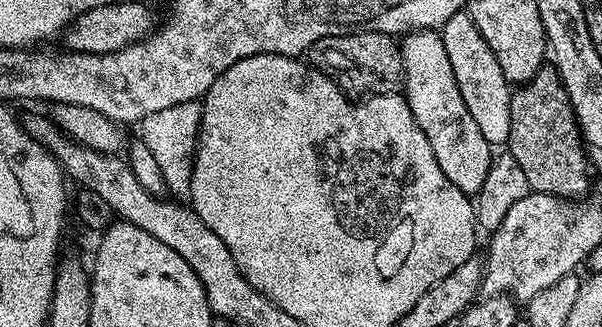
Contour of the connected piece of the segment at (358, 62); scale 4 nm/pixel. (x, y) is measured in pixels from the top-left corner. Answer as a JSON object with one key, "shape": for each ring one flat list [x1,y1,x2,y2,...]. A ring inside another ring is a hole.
{"shape":[[362,31,352,35,321,37,311,47,309,62,312,67,325,73,338,85,355,97,394,95,403,86,403,53,396,36]]}

